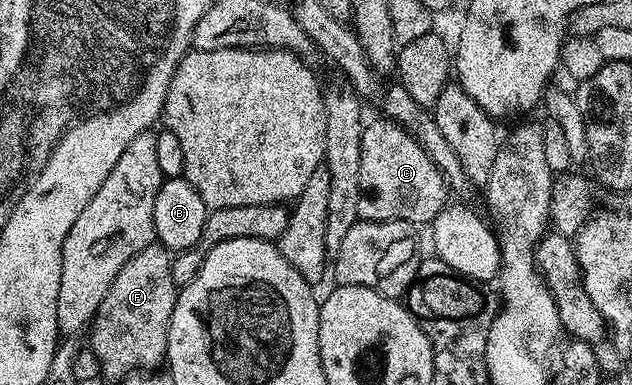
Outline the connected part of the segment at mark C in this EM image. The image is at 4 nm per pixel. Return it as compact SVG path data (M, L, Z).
M371 120L365 126L359 156L359 220L405 220L413 225L426 225L447 204L448 186L444 175L433 165L425 150L392 120Z

